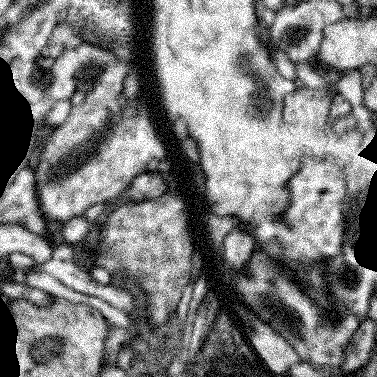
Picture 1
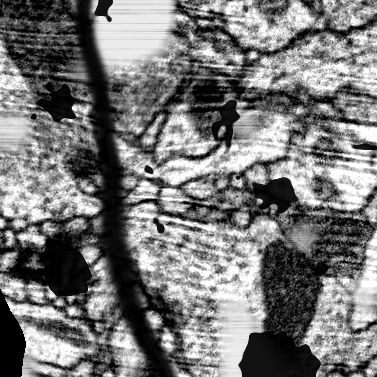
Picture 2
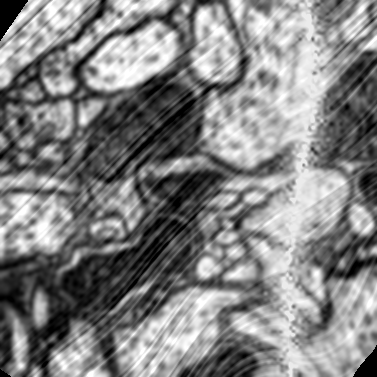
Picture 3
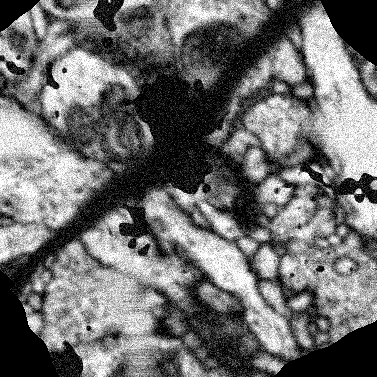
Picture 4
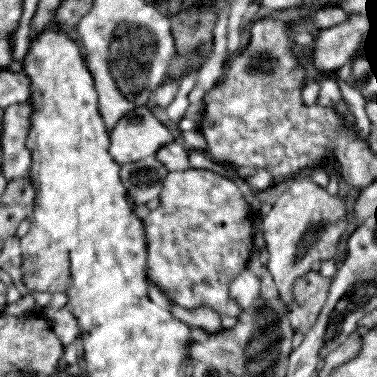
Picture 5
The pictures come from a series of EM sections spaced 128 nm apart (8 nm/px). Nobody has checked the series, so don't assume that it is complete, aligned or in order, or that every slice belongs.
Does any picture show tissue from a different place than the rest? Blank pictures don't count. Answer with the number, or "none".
3

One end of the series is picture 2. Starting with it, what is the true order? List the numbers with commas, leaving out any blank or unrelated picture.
2, 4, 5, 1

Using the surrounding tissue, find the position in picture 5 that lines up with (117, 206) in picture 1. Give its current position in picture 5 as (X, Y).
(289, 171)

